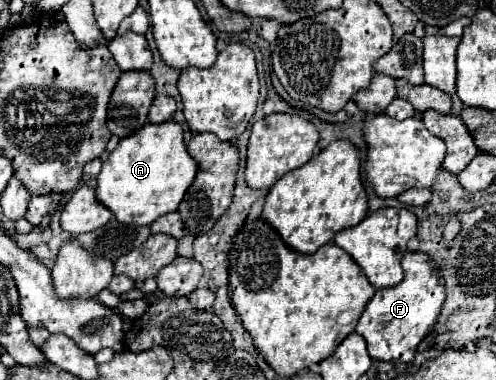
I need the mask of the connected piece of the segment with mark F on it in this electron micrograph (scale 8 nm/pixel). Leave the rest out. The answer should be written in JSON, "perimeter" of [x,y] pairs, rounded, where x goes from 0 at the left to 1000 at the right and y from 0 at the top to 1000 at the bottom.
{"perimeter":[[[819,663],[810,705],[815,737],[794,758],[758,763],[718,853],[718,874],[738,895],[742,932],[754,947],[831,953],[843,905],[871,874],[899,789],[899,758],[887,747],[887,711],[859,668]]]}

